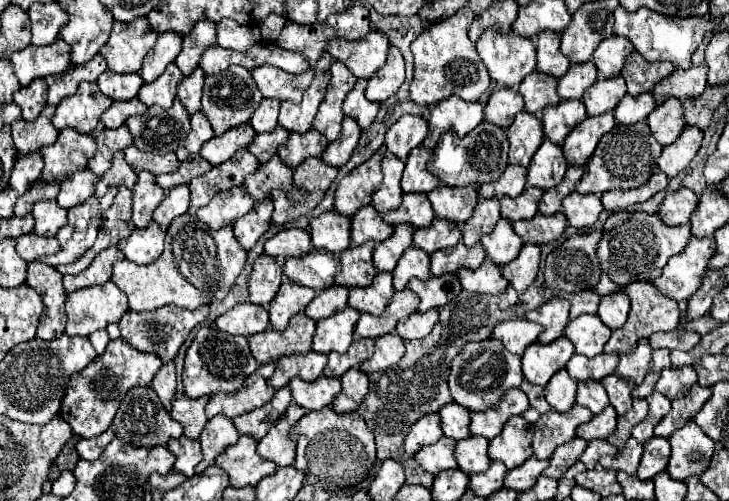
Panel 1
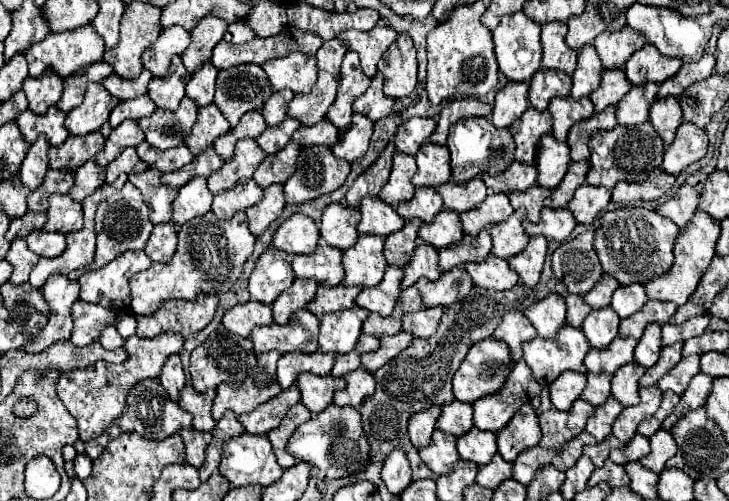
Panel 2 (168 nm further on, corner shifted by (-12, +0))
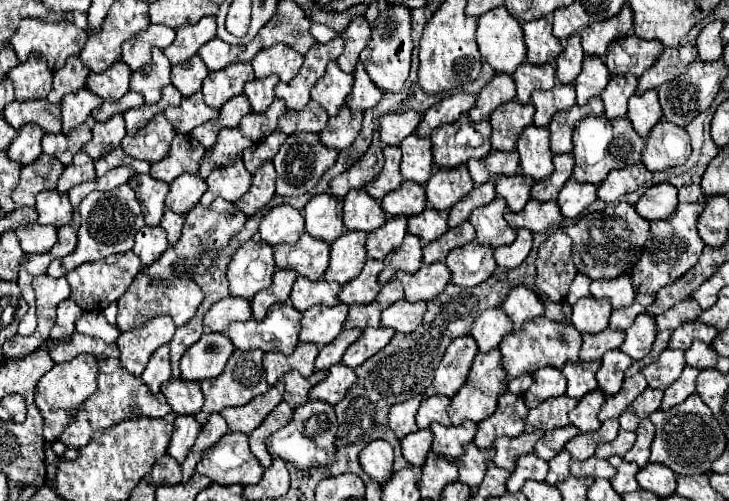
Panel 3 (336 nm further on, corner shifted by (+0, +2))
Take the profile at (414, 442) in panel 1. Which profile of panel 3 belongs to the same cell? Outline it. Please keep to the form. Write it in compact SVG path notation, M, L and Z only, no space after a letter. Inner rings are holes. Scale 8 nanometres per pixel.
M414 396L412 400L402 402L402 404L396 404L396 406L390 408L388 424L390 424L392 432L394 432L400 440L402 440L406 434L418 430L418 426L416 426L416 412L418 412L418 408L420 408L420 402L422 402L422 396Z

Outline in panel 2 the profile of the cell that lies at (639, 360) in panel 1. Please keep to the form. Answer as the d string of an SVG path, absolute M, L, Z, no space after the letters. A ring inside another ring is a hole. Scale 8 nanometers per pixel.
M652 322L646 326L638 346L636 346L636 362L650 368L656 364L658 360L658 354L662 350L662 336L660 336L660 324Z

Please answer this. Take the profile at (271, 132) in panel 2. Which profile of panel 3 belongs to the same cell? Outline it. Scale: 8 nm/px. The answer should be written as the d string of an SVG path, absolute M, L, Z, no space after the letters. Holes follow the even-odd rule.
M274 100L266 112L262 114L250 112L248 116L244 116L244 120L240 122L240 132L248 136L252 142L260 142L264 140L264 136L270 136L278 128L278 118L284 112L286 112L286 104L282 100Z

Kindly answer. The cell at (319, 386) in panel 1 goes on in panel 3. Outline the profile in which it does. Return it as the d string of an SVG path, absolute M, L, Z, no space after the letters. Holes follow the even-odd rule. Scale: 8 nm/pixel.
M296 370L286 372L284 374L284 384L286 384L286 392L284 392L284 402L290 408L298 408L302 404L308 402L308 392L310 388L314 388L316 384L320 384L322 380L328 378L328 372L314 372L312 376L304 378L300 376Z

